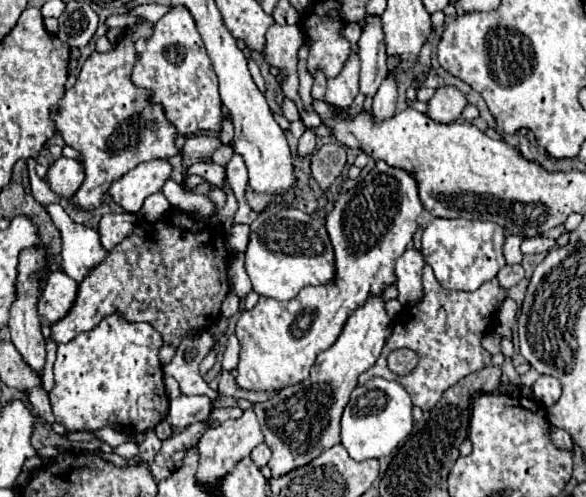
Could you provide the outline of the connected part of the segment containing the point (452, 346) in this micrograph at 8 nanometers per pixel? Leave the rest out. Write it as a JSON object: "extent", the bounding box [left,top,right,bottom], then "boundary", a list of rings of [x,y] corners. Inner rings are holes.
{"extent":[358,264,508,410],"boundary":[[[428,264],[424,266],[424,272],[422,272],[422,286],[424,286],[422,300],[418,304],[404,306],[404,310],[394,318],[392,334],[386,340],[380,358],[372,368],[360,374],[358,384],[364,384],[374,376],[382,376],[386,380],[398,380],[408,390],[414,406],[420,406],[422,410],[430,410],[434,408],[434,404],[438,404],[444,390],[454,386],[464,376],[478,372],[484,366],[490,366],[492,354],[482,346],[482,338],[492,330],[494,326],[492,316],[496,308],[506,300],[508,290],[500,286],[498,278],[488,280],[474,292],[446,290],[438,284]],[[402,346],[418,354],[418,364],[410,374],[396,376],[394,372],[388,370],[386,358],[390,352]]]}

